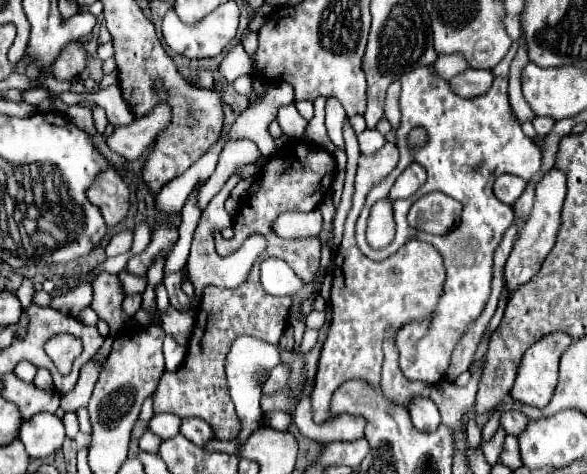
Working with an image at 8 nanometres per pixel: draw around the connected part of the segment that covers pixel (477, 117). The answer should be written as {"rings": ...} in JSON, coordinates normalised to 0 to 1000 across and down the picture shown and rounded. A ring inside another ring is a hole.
{"rings":[[[714,141],[683,162],[683,264],[676,272],[676,310],[680,310],[680,348],[673,361],[642,395],[632,399],[625,428],[618,437],[606,470],[605,500],[612,525],[637,551],[651,551],[676,532],[697,504],[721,504],[744,521],[758,551],[761,584],[758,614],[748,627],[744,652],[731,677],[704,677],[690,686],[676,703],[676,736],[680,736],[680,774],[687,791],[700,804],[721,804],[727,812],[748,808],[765,774],[768,741],[779,728],[782,711],[796,694],[796,686],[819,665],[826,639],[836,618],[836,576],[840,576],[840,534],[857,504],[857,492],[874,466],[874,441],[860,428],[850,428],[840,411],[840,386],[850,369],[871,365],[891,378],[901,378],[918,361],[922,348],[922,314],[908,306],[888,276],[888,264],[877,255],[867,205],[864,205],[864,167],[847,162],[836,188],[826,200],[809,209],[789,209],[765,188],[765,175],[755,171],[741,146]],[[721,268],[727,281],[727,297],[721,310],[700,314],[693,302],[693,285],[700,272]],[[697,344],[714,344],[727,361],[727,382],[707,411],[693,420],[673,420],[666,428],[670,454],[676,462],[673,504],[651,527],[639,527],[622,500],[625,462],[632,437],[646,420],[663,416],[663,399],[673,378],[693,357]],[[731,403],[758,403],[772,411],[789,435],[782,473],[761,496],[731,496],[710,483],[700,483],[693,470],[697,432],[707,420]]]}

